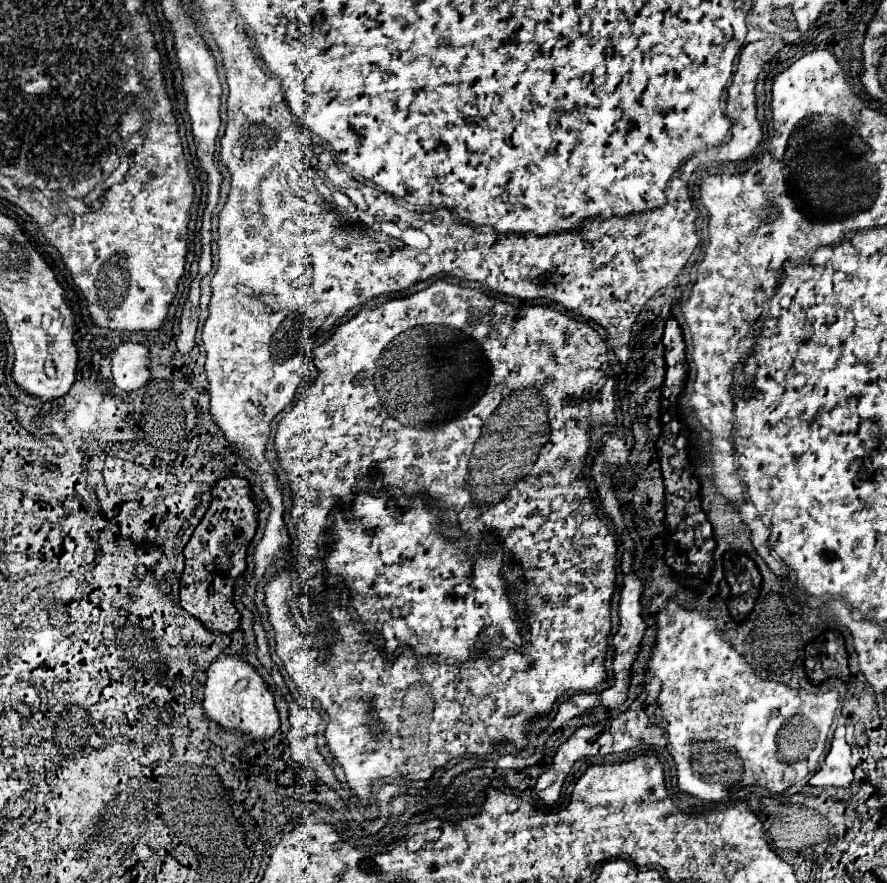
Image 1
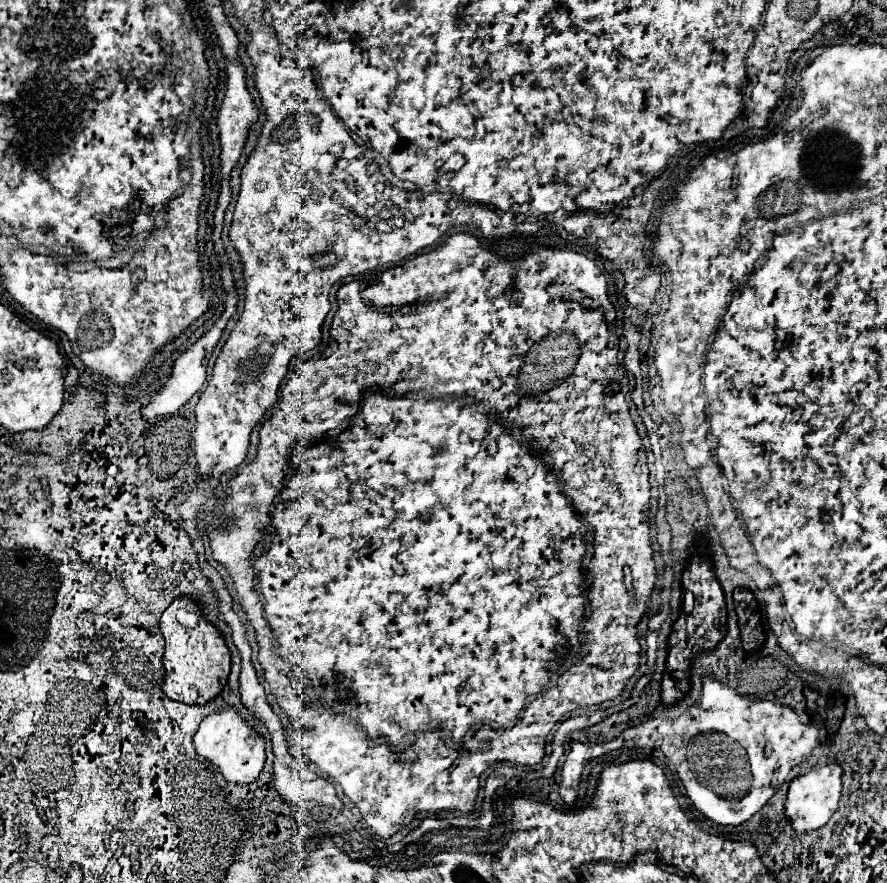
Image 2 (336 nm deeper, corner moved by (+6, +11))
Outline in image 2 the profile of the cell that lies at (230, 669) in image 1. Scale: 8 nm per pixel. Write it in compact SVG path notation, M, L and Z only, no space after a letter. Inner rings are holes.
M222 706L216 712L202 718L198 732L194 734L194 746L200 756L218 766L224 778L234 784L254 782L266 762L266 744L262 734L258 734L234 706Z

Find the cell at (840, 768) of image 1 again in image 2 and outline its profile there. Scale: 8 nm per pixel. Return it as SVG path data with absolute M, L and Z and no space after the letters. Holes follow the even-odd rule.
M836 758L820 760L812 770L796 776L790 782L788 798L786 798L786 816L792 820L794 830L808 832L808 830L816 830L822 824L826 824L830 816L834 814L834 810L838 808L840 790L842 790L842 766Z

